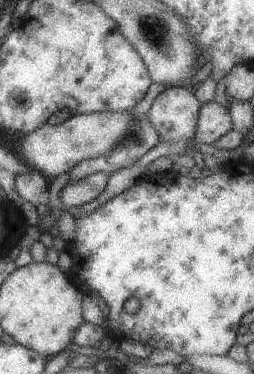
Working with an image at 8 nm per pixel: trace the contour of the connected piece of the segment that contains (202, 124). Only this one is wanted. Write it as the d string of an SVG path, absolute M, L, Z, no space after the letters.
M210 101L200 105L193 141L196 144L215 143L232 128L228 109L215 101Z

